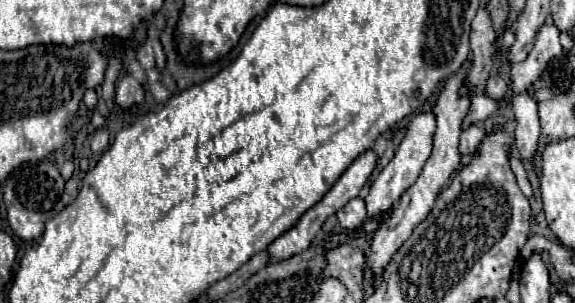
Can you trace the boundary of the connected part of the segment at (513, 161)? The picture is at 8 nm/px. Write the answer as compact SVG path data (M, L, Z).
M511 156L509 162L510 162L512 171L516 176L517 183L520 189L522 190L523 194L527 198L532 197L533 195L532 187L530 185L530 181L528 179L528 176L524 169L522 161Z

